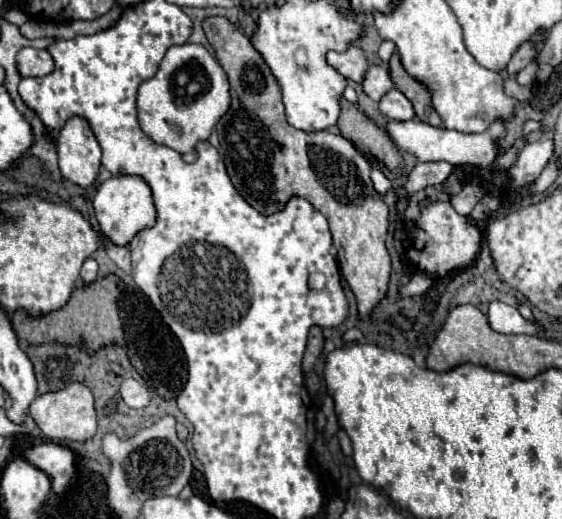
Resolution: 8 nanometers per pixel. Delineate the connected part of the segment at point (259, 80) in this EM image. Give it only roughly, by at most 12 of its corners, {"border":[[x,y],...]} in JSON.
{"border":[[204,21],[230,79],[216,133],[262,215],[328,221],[360,319],[384,299],[388,207],[342,135],[294,129],[250,39]]}

